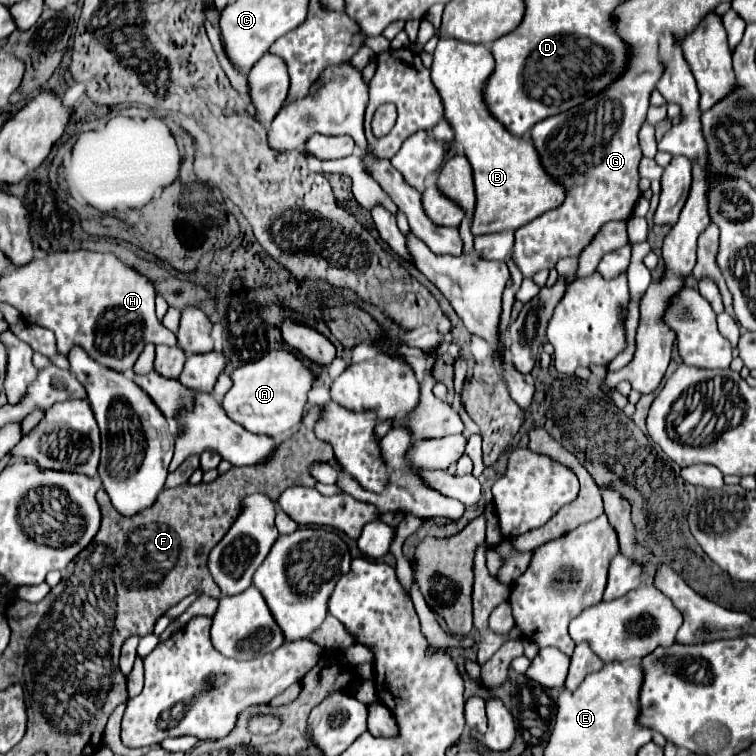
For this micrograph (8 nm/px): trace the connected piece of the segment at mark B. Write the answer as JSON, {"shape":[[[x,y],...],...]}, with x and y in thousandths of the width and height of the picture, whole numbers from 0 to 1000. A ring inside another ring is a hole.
{"shape":[[[593,50],[587,56],[579,53],[571,82],[571,108],[587,130],[587,151],[601,169],[603,188],[614,196],[627,225],[627,312],[683,304],[709,286],[741,272],[741,265],[746,265],[746,249],[720,230],[704,185],[680,183],[646,151],[638,132],[638,116],[640,103],[646,103],[651,93],[653,77],[643,61],[614,61],[614,56],[593,56]]]}

